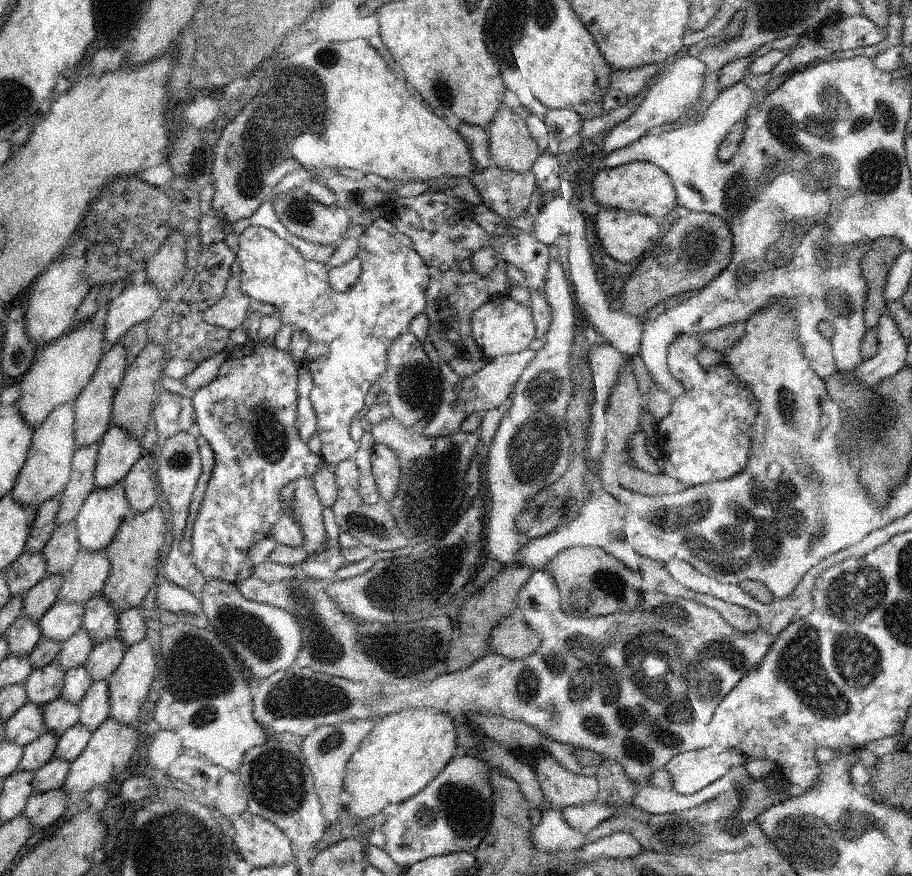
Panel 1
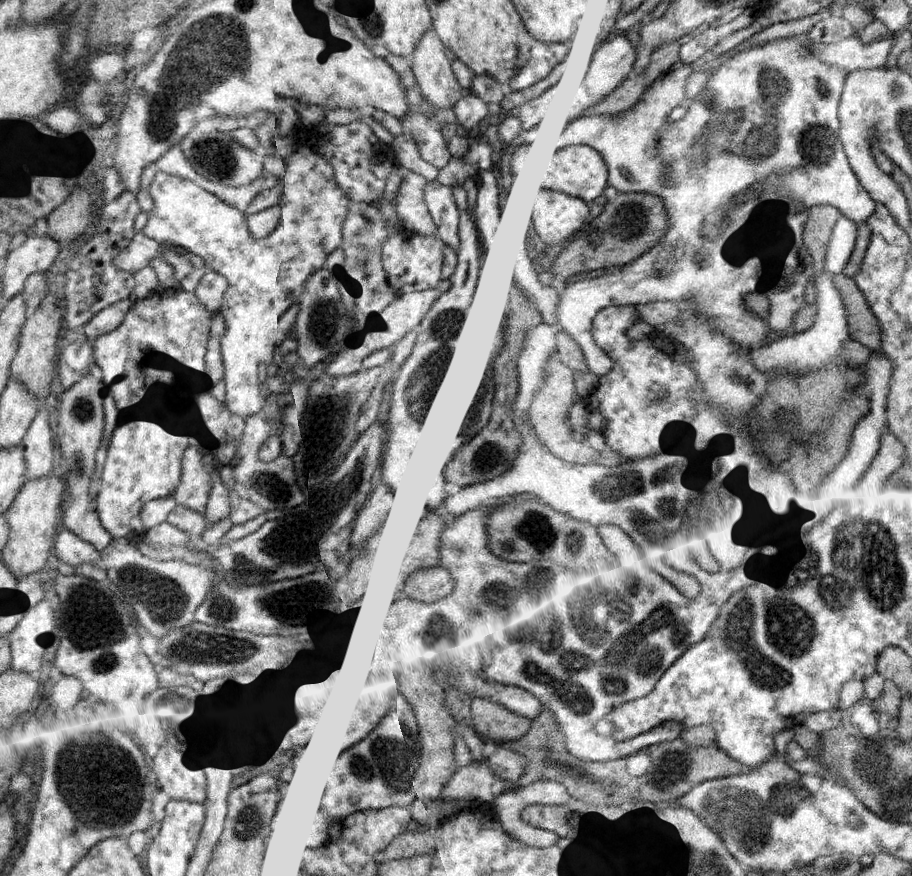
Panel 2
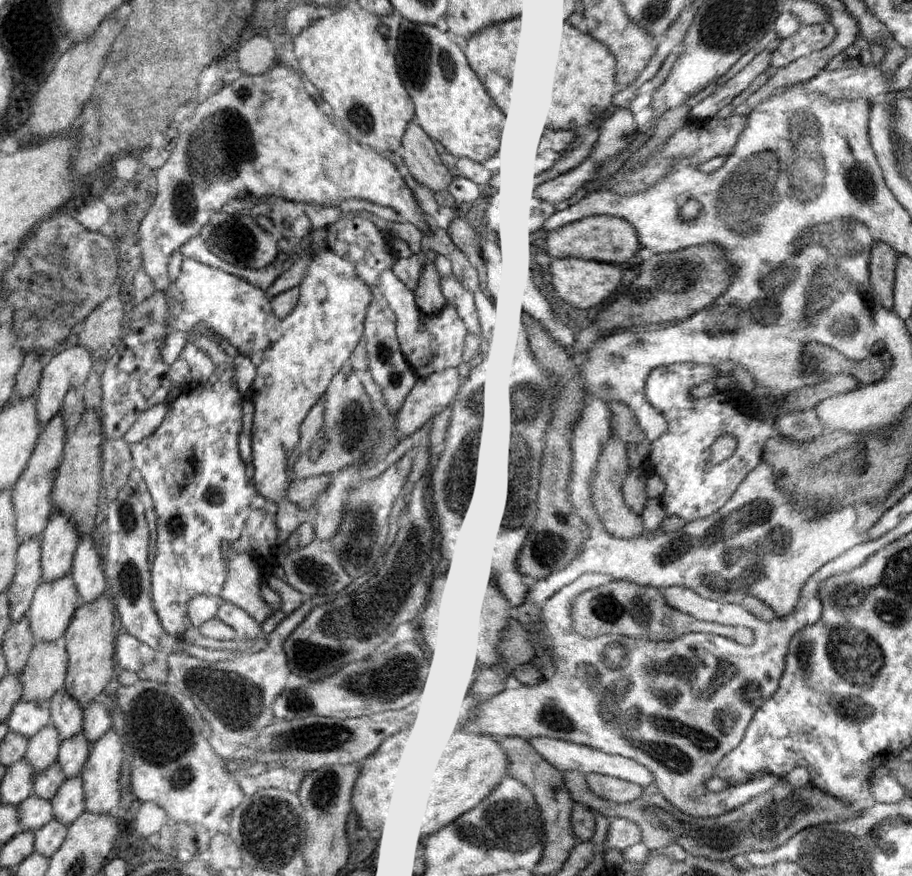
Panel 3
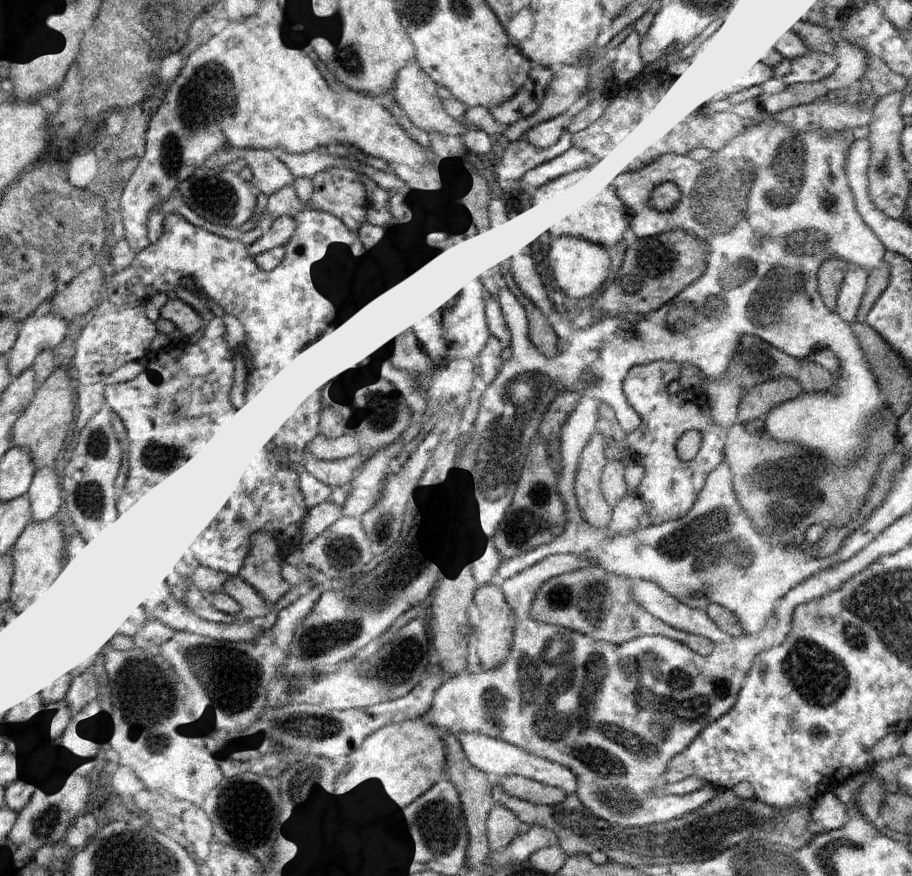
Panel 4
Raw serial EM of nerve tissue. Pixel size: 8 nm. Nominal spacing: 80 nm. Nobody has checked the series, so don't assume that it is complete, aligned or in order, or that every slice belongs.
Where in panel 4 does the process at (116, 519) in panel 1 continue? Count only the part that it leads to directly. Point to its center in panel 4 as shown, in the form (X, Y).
(5, 522)

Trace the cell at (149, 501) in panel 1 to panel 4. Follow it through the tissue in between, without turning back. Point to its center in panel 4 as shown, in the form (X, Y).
(44, 492)

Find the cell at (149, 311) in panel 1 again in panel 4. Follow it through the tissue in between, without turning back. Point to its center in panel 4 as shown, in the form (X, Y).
(44, 333)

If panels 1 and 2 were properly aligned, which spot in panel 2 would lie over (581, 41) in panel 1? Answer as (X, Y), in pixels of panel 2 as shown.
(509, 16)

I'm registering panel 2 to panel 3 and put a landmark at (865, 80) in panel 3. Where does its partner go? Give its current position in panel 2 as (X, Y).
(840, 55)

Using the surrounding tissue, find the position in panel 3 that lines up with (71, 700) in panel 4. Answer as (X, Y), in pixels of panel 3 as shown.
(82, 743)

